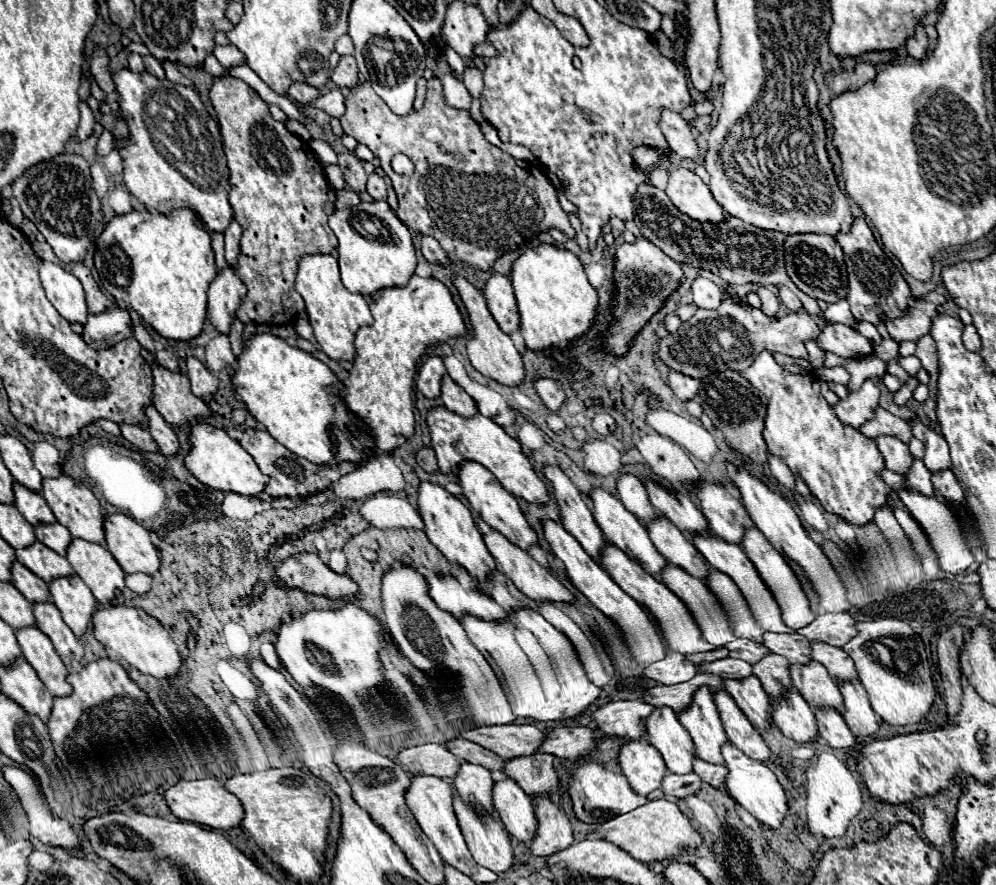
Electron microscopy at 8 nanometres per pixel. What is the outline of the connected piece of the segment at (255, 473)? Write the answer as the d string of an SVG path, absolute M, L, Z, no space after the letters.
M200 422L190 430L190 444L192 444L192 450L186 456L186 466L202 484L214 490L234 492L240 496L256 496L264 492L268 484L268 476L260 472L254 458L234 438L230 438L226 430Z

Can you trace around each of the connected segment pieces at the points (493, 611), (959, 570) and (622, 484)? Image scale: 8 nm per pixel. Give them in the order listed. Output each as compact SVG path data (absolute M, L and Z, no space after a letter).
M432 574L426 578L426 584L428 584L428 596L438 604L438 608L450 612L456 620L470 614L480 620L492 622L492 620L504 620L510 614L490 596L478 590L464 590L452 576L440 578Z
M900 490L900 500L904 502L906 510L916 518L916 522L928 534L930 544L932 544L932 548L938 554L940 568L944 572L950 572L950 574L964 574L972 566L974 556L972 556L972 552L970 552L964 536L962 536L962 530L958 526L958 520L954 516L954 512L948 508L948 504L944 504L942 500L938 500L934 496L922 496L918 492L908 492L908 490Z
M622 474L618 478L618 498L622 500L622 504L634 514L638 516L644 524L650 524L652 520L658 518L654 506L648 500L648 492L646 486L642 484L640 478L632 476L632 474Z

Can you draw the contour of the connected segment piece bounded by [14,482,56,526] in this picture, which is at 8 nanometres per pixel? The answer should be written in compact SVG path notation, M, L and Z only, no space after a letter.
M16 482L14 484L14 496L16 496L16 508L18 508L18 512L32 526L38 526L38 524L54 524L56 522L52 510L48 508L46 500L40 494L36 494L36 492L24 488L22 484Z

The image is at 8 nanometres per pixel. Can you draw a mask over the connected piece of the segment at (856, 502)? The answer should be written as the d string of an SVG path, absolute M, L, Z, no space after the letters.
M762 350L752 366L740 372L754 388L768 398L764 440L768 452L782 458L794 476L802 478L812 496L822 502L826 512L844 518L850 524L868 524L874 512L884 506L888 484L880 478L884 458L874 438L864 436L858 428L844 424L834 408L820 396L820 380L814 372L792 374L778 366L768 350Z

